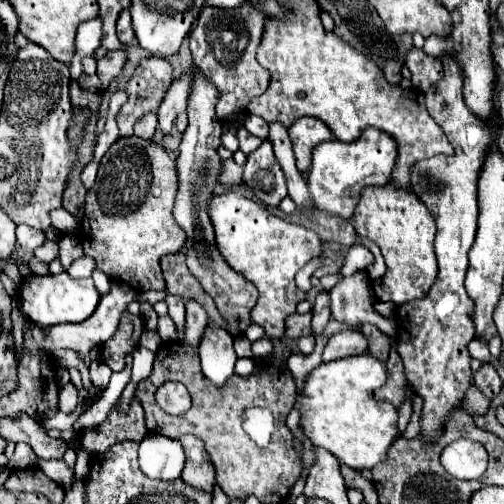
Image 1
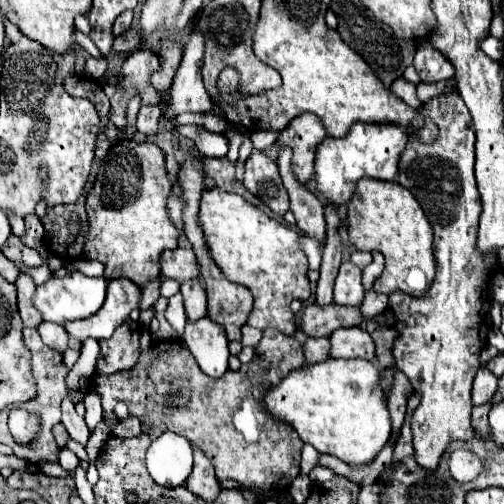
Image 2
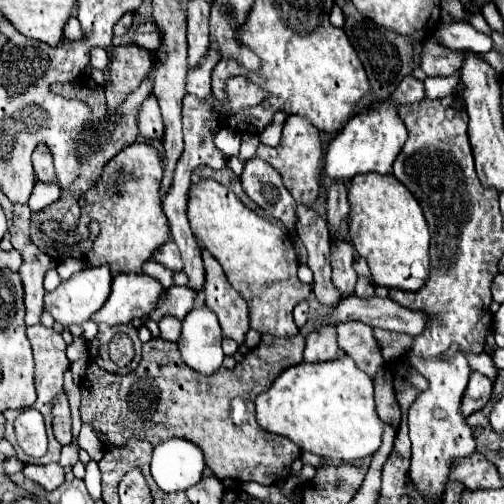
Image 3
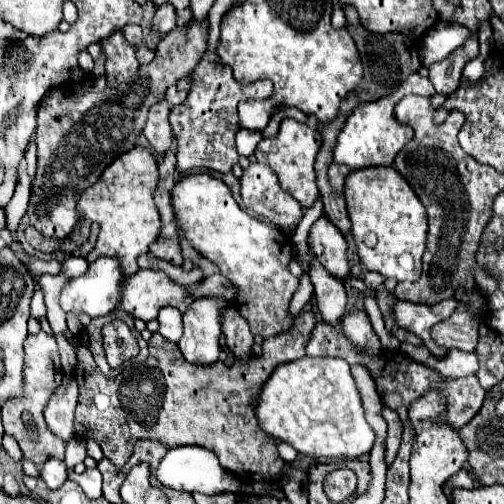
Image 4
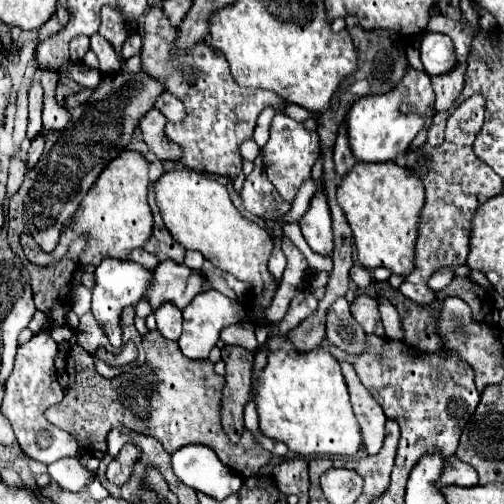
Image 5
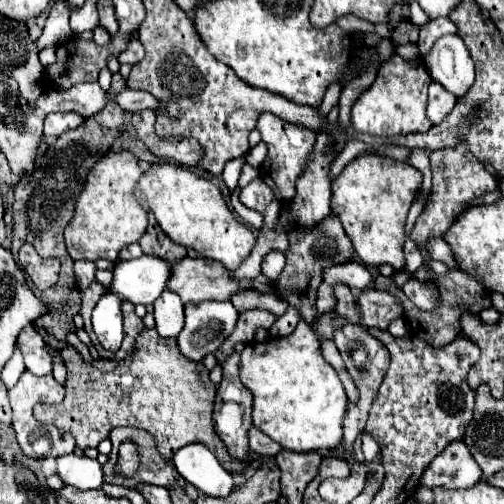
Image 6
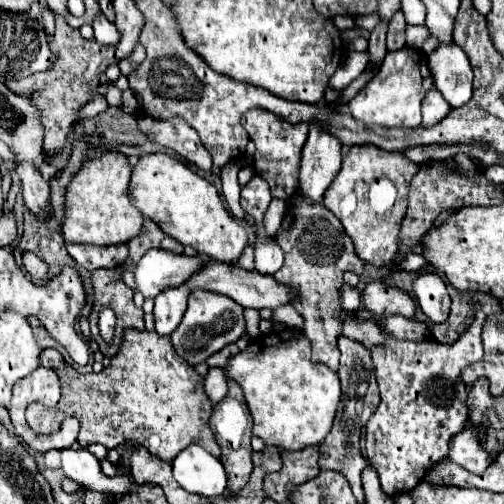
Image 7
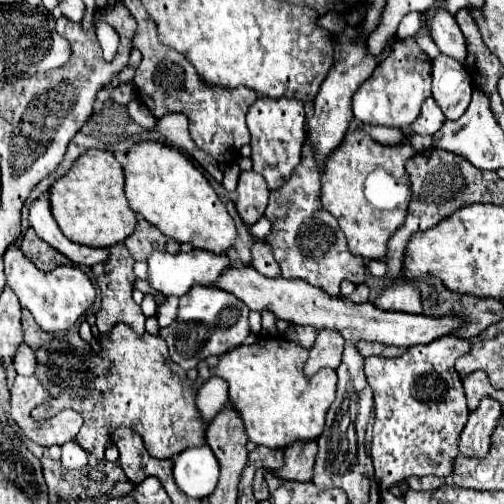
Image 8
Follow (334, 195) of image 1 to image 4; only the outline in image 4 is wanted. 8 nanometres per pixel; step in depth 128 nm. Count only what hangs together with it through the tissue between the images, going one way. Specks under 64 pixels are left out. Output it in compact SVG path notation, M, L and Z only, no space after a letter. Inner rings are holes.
M420 74L408 76L404 84L390 96L384 96L376 102L362 104L360 108L354 108L354 112L348 116L340 136L338 144L334 148L334 162L336 164L346 164L352 170L360 168L370 168L370 166L392 166L396 154L410 142L412 130L406 124L400 124L394 116L394 106L408 94L420 94L420 96L434 96L436 90L432 88L432 82L428 78L422 78Z

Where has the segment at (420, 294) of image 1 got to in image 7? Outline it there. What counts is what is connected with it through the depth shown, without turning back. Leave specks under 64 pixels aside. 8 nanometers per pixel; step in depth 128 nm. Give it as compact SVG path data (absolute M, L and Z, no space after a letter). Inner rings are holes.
M366 144L364 148L350 148L350 152L342 160L342 168L334 182L330 184L328 192L324 194L324 206L336 214L336 218L346 228L346 234L352 238L356 254L360 260L372 264L372 266L384 266L394 264L398 254L398 232L400 222L404 218L404 210L408 206L408 186L414 174L418 172L418 164L404 158L400 152L384 152L376 146Z

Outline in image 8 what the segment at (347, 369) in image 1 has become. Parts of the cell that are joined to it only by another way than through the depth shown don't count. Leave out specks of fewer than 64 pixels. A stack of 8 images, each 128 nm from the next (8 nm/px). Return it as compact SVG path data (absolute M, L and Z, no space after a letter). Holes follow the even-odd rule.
M264 336L258 338L254 344L238 346L232 352L220 356L216 374L224 378L230 386L230 402L240 410L240 416L246 426L248 438L266 448L286 448L294 442L310 442L316 440L326 426L326 412L336 394L336 372L332 368L322 368L312 378L306 378L302 368L308 358L308 350L298 342L280 338L280 336Z

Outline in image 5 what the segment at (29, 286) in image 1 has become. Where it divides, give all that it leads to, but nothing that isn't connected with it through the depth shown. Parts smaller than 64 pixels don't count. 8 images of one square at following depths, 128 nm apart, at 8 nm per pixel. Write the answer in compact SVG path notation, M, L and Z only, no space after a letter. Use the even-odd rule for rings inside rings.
M104 258L96 266L94 276L96 276L96 284L92 288L92 314L98 320L98 324L104 330L112 346L119 349L122 346L120 312L124 310L124 306L136 304L142 298L144 288L148 286L152 278L152 272L146 268L140 268L140 264L134 264L132 260L122 262L116 258Z

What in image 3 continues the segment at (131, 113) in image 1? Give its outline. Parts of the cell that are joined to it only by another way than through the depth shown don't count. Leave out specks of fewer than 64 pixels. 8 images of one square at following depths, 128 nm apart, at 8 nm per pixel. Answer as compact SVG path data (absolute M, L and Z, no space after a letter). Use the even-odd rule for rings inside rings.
M134 44L118 46L112 50L110 76L106 80L106 104L108 114L118 112L128 92L136 90L152 70L152 54Z

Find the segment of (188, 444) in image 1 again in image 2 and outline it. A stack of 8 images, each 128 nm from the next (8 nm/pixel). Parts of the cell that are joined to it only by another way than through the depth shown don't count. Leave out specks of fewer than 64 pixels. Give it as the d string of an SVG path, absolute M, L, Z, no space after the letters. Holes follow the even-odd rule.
M194 448L194 468L186 480L186 488L208 502L216 500L216 496L220 494L220 482L214 476L214 466L198 448Z

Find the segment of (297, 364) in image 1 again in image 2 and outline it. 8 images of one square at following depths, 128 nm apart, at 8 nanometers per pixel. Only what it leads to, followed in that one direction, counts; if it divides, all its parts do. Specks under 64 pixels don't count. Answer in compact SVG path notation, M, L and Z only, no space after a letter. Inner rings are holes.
M373 289L366 292L364 301L361 304L361 313L363 317L369 321L374 316L383 312L388 307L388 296L378 293Z

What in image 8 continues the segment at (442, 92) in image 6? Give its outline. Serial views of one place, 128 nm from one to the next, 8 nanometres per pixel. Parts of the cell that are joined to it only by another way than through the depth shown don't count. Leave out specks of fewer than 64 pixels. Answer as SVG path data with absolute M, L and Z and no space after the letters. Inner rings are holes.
M430 96L430 98L424 100L422 112L420 112L420 116L416 118L416 122L410 128L416 134L430 134L432 136L436 130L440 130L440 126L444 124L444 120L446 120L444 112L436 104L436 100Z

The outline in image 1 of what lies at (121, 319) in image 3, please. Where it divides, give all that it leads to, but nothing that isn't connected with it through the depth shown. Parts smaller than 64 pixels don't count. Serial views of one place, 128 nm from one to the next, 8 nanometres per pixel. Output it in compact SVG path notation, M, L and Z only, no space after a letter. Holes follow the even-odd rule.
M114 284L112 290L108 294L104 294L100 298L100 304L96 308L96 312L84 320L84 324L58 324L58 326L46 326L44 328L44 344L42 344L42 350L46 354L52 354L54 350L62 350L62 348L70 348L70 350L76 350L76 352L82 352L82 354L88 354L94 346L100 346L104 344L118 328L118 322L120 322L120 316L122 312L126 310L128 302L134 300L134 290L128 288L126 284Z

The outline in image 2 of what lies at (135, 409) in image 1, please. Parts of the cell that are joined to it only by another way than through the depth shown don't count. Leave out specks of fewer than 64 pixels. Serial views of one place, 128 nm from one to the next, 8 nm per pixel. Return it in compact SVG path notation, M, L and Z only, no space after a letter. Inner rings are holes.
M136 416L128 418L124 422L116 422L112 428L112 436L120 436L120 438L132 438L132 436L140 436L140 434L142 434L142 428L140 428L140 420Z

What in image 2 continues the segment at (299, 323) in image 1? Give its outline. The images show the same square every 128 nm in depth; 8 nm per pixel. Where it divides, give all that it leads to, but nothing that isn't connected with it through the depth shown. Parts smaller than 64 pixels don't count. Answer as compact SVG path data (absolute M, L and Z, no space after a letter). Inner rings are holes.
M310 304L300 314L300 330L314 338L330 336L330 332L338 328L358 326L362 322L364 320L360 316L360 308L336 308L336 304L330 304L328 308Z

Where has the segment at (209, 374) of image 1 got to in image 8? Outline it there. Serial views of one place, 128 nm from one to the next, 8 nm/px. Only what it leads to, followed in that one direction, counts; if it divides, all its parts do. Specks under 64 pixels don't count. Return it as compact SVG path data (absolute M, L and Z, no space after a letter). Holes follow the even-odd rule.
M194 286L180 298L180 316L176 318L176 324L162 328L160 336L166 340L172 360L184 370L190 370L208 356L220 356L244 344L250 334L248 312L246 304L240 304L240 300L236 300L236 296L228 296L228 292L220 292L212 286Z

